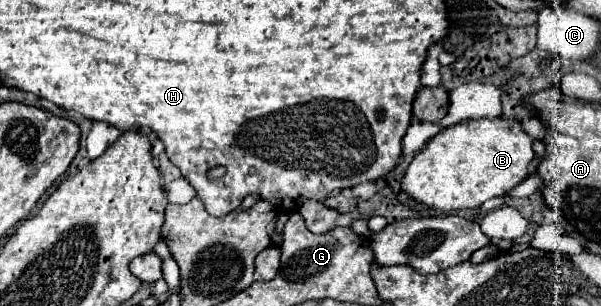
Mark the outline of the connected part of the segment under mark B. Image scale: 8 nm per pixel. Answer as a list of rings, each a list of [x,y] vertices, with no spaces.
[[[480,118],[480,120],[466,120],[456,126],[450,126],[438,132],[426,148],[412,160],[404,178],[402,190],[412,196],[414,200],[434,208],[434,210],[462,210],[462,208],[480,208],[486,200],[494,196],[504,196],[520,182],[526,180],[530,162],[534,160],[532,150],[534,138],[522,130],[520,120],[506,120],[506,118]]]

